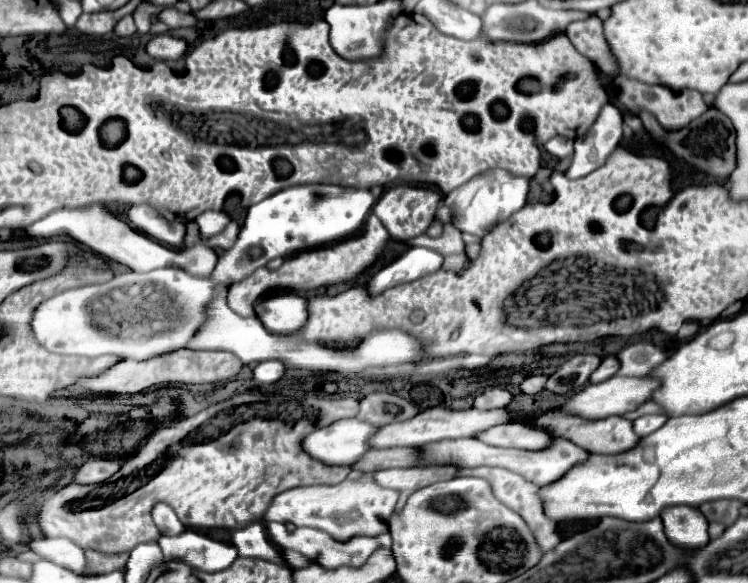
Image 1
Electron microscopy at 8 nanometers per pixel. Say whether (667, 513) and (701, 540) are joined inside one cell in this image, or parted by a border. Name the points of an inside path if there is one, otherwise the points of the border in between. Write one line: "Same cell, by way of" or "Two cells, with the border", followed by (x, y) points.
Same cell, by way of (683, 539)

